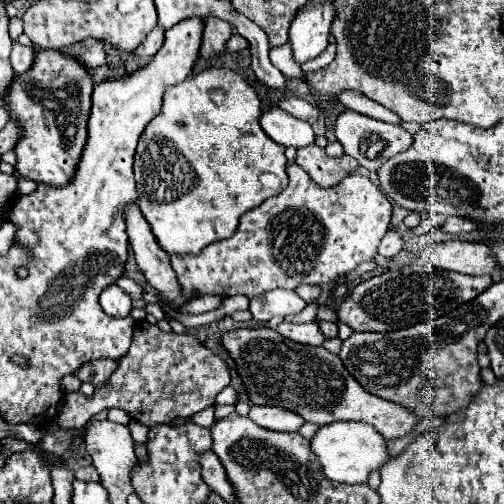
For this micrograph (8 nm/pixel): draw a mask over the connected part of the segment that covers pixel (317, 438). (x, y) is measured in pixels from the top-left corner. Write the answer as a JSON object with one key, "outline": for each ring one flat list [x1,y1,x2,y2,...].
{"outline":[[336,421,318,427,310,439,310,449,320,461,324,475,338,483,366,483,370,473,388,461,384,437,374,427,356,421]]}

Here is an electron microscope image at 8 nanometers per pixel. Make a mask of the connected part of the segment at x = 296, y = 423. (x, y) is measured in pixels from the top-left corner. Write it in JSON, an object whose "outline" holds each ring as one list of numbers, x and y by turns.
{"outline":[[252,405,248,417,264,427,264,429,272,429,272,431,298,431,300,425,304,423,304,419,300,419,300,415,282,409,282,407,258,407]]}

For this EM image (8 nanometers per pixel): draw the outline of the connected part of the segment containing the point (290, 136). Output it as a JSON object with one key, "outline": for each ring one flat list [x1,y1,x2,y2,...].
{"outline":[[272,107,270,111,264,111,260,125,266,131,266,135,270,135,272,141,276,141,282,147,300,149,300,147,312,145,316,139,312,127,306,121,296,119,290,113,276,107]]}

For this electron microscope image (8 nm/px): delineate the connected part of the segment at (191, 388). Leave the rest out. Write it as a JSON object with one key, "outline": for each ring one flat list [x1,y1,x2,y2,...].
{"outline":[[138,321,134,329,134,339,128,353,118,359,118,369,112,373,110,381,96,389,90,397,76,393,64,393,60,401,60,411,56,423,60,427,82,427,92,415,104,409,124,409,132,419,152,427,160,423,170,423,178,417,190,417,196,411,214,405,214,397,230,383,226,363,208,351,196,337,162,333,156,325]]}

